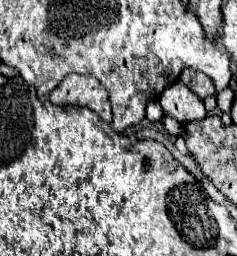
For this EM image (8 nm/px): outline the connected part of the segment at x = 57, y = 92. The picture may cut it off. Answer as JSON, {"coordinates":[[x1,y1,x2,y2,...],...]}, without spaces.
{"coordinates":[[68,74,52,92,50,102,58,106,86,106,94,110,104,122,112,122,112,110,108,92,104,86,90,76]]}

